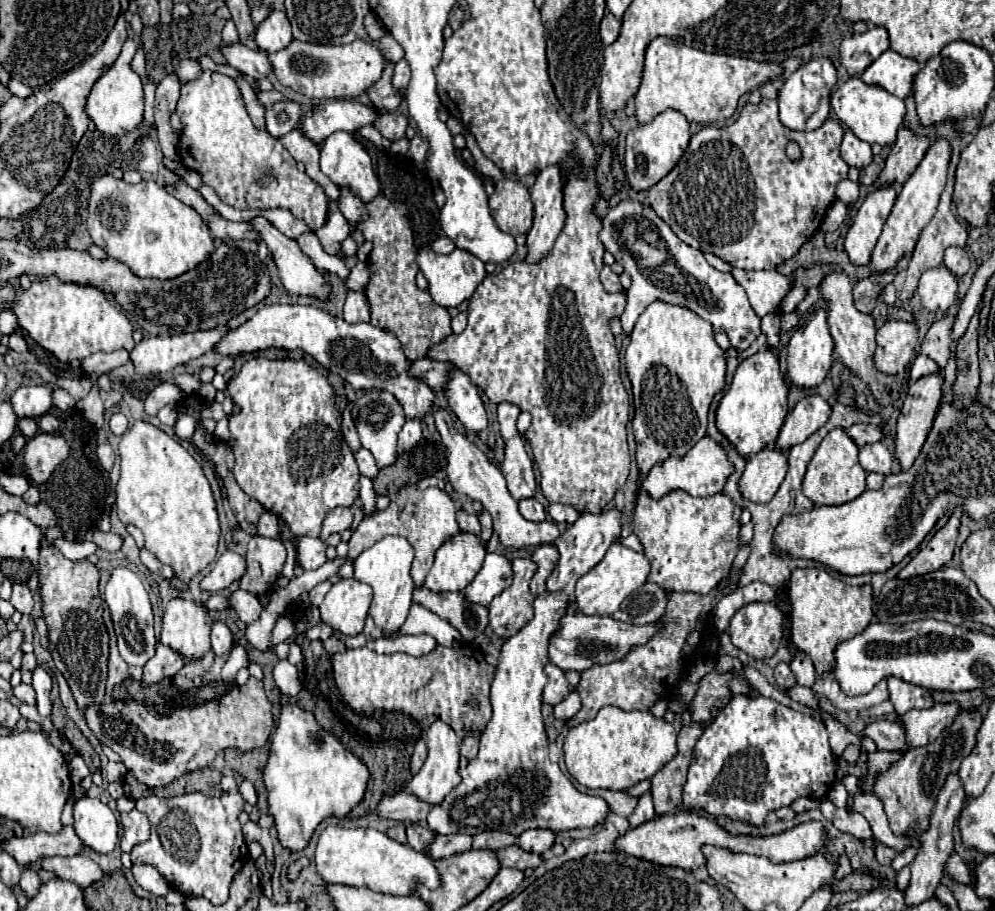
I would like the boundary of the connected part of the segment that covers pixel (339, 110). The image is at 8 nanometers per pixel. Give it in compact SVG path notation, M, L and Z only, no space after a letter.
M337 98L307 110L301 124L301 134L313 144L321 144L329 134L337 130L353 134L363 126L373 124L375 118L377 112L363 102Z

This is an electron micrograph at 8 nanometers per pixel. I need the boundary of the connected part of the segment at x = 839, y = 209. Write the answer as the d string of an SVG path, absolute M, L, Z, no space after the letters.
M835 200L833 206L829 208L829 212L827 212L823 224L821 224L821 230L823 230L823 232L837 230L837 228L843 224L845 216L847 216L847 206L845 206L841 200Z

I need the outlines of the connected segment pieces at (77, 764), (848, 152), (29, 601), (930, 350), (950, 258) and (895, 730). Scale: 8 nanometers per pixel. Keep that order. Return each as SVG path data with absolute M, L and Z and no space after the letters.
M75 756L75 758L69 762L69 772L71 772L73 784L77 784L77 782L81 782L85 776L89 776L89 768L87 768L87 764L83 762L81 756Z
M851 130L845 132L843 136L843 144L841 144L841 158L853 166L853 168L865 168L871 164L873 154L871 154L871 146L867 142L861 142Z
M13 584L9 601L15 606L17 611L23 614L23 616L29 616L34 607L34 599L31 590L29 590L25 584Z
M949 316L943 320L937 320L929 328L929 332L921 344L921 354L933 358L941 368L945 368L945 364L949 360L949 330L953 326L953 320L955 318L949 318Z
M949 246L945 250L945 260L943 264L955 274L955 276L963 276L969 270L969 256L965 252L965 248L959 246Z
M873 720L869 722L863 732L863 738L871 738L879 750L903 750L903 726L895 720Z

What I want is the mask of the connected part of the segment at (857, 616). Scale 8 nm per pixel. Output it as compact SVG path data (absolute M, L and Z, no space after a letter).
M797 568L791 572L789 591L789 601L791 604L791 640L797 646L797 650L805 652L813 664L817 674L829 672L833 668L833 646L837 642L849 640L857 636L873 618L873 590L869 584L865 586L849 586L843 580L833 578L825 568Z

